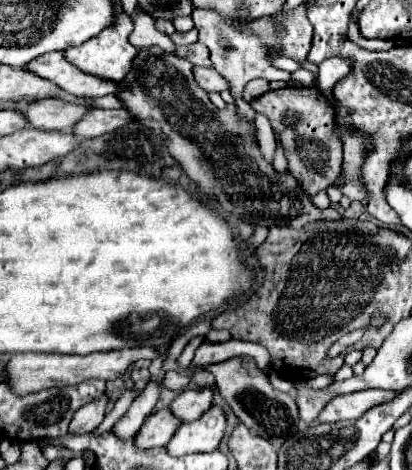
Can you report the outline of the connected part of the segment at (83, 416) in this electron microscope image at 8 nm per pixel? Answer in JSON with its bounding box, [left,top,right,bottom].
[69,396,107,434]

